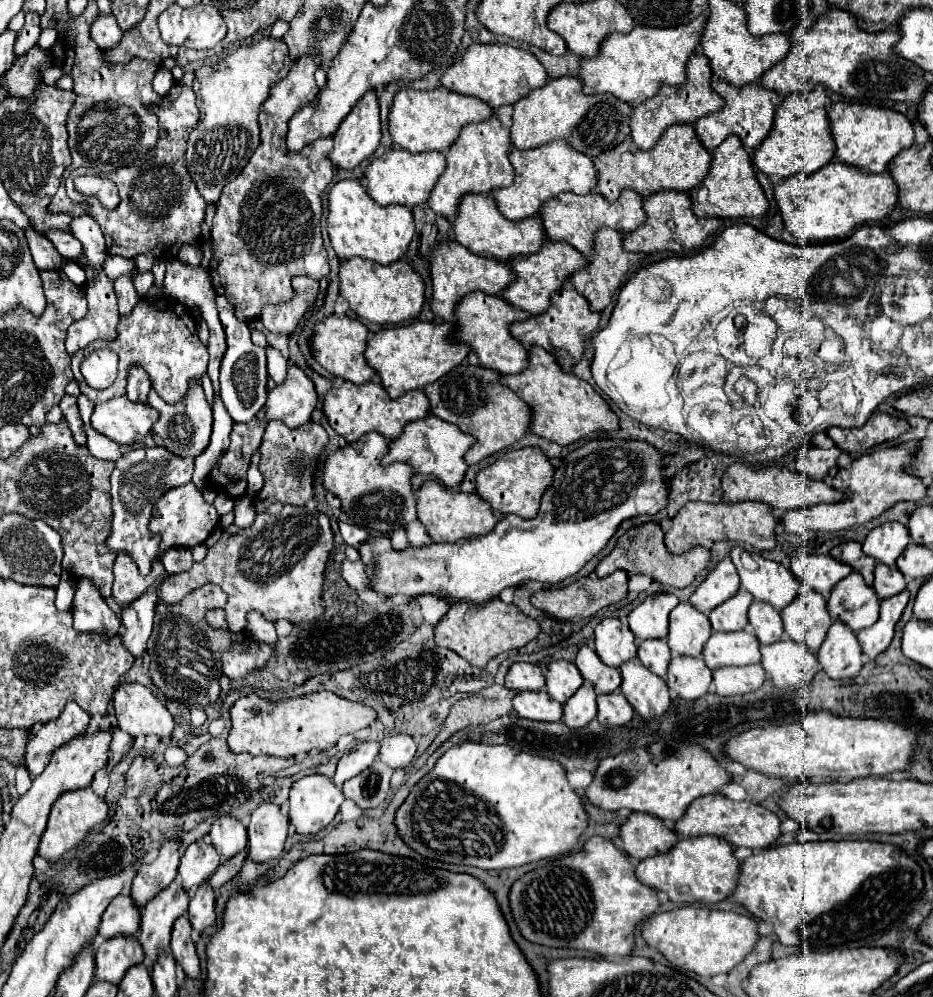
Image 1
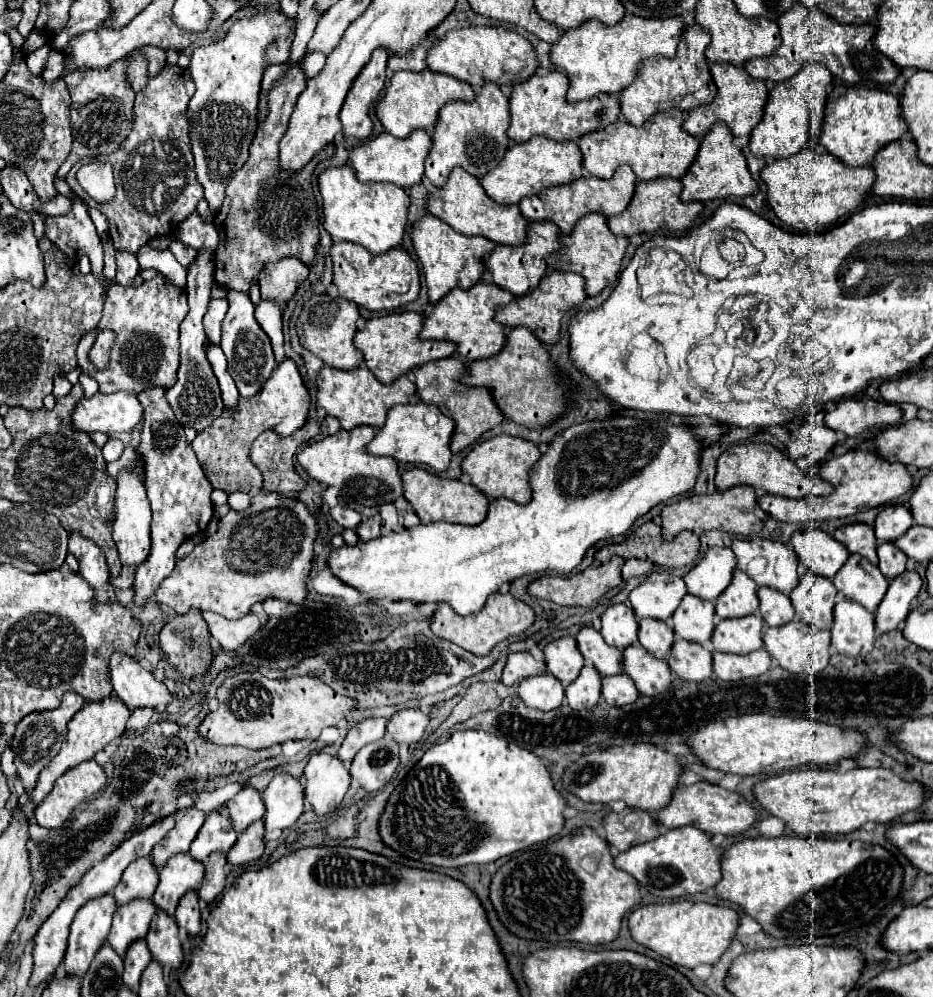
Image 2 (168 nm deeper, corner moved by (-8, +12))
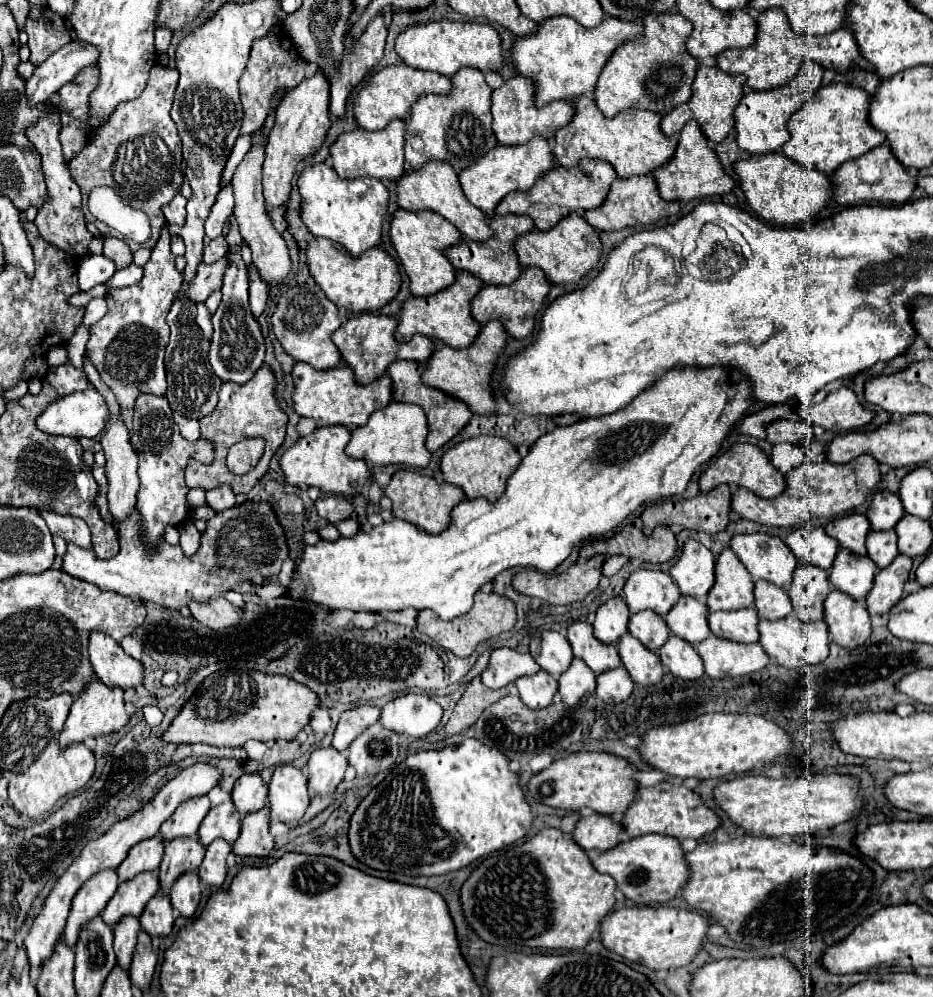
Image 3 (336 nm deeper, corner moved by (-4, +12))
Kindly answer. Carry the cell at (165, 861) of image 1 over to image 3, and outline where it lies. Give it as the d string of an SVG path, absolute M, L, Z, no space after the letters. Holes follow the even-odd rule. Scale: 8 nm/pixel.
M196 796L196 798L184 800L176 808L172 818L168 818L162 824L160 836L164 840L174 840L176 836L196 836L208 810L210 810L210 798L208 796Z

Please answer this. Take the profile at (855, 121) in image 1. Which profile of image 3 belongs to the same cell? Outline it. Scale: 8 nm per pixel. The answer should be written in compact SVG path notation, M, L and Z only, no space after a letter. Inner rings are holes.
M844 82L822 86L812 100L808 100L800 110L796 110L790 116L786 124L790 140L780 150L790 160L830 176L836 170L836 166L860 158L872 148L884 144L884 134L878 134L868 122L868 104L870 94L862 88Z

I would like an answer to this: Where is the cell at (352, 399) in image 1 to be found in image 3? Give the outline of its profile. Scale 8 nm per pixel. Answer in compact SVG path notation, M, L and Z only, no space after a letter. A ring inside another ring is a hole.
M296 362L292 366L292 380L294 380L294 394L292 394L294 412L298 416L312 418L316 426L340 424L340 426L356 428L364 424L374 410L384 408L392 400L392 382L388 380L388 374L362 386L354 382L352 368L344 364L340 364L340 368L314 370L312 366L304 362Z

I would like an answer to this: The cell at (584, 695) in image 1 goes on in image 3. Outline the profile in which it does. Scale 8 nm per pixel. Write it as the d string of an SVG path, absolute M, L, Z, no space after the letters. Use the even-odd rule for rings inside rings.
M574 658L568 670L558 678L558 684L560 684L558 692L562 696L562 702L568 706L576 706L594 692L596 674L584 664L584 660Z

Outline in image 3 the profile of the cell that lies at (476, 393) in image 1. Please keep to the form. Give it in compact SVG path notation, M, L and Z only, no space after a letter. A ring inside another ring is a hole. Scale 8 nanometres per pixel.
M392 362L386 372L392 378L392 398L396 402L418 404L424 410L424 414L428 418L426 448L430 452L436 452L440 446L444 446L448 440L452 440L452 436L456 436L456 432L460 432L460 428L464 428L470 412L468 412L468 408L464 408L464 404L460 404L460 400L452 400L450 396L444 396L444 392L436 392L436 388L428 388L428 386L420 384L422 370L424 370L424 366L416 364L416 362Z

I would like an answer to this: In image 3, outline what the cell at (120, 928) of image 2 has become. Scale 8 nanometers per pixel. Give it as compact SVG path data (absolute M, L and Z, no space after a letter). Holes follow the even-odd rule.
M142 872L140 876L134 876L132 880L120 882L116 894L108 900L102 918L108 926L114 926L122 916L132 914L132 916L140 916L140 912L144 912L146 902L158 894L160 890L160 882L158 876L152 872Z

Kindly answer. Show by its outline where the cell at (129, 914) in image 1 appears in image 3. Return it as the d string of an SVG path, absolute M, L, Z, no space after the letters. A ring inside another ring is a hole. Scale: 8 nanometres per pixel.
M160 836L142 840L128 852L124 862L116 868L120 882L130 880L140 872L158 872L162 854L164 854L164 840Z

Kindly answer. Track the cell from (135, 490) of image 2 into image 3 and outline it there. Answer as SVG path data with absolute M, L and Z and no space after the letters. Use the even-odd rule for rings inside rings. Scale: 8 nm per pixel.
M84 354L84 372L90 380L90 384L94 386L94 390L104 398L106 406L108 406L108 422L106 428L100 436L100 444L102 444L102 452L106 456L106 476L108 476L108 506L114 518L124 520L124 516L128 516L128 512L132 512L132 508L136 506L136 492L138 492L138 474L136 474L136 466L138 466L138 456L128 440L128 430L120 418L120 408L118 402L114 398L114 394L110 392L110 388L102 382L100 374L96 368L92 368L92 362L88 358L88 354Z

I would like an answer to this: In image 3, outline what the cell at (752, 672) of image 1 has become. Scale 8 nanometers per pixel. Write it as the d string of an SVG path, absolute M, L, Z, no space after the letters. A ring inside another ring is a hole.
M712 634L706 640L698 642L694 648L704 662L704 672L714 680L758 672L770 660L758 642L736 644L720 640L718 636Z

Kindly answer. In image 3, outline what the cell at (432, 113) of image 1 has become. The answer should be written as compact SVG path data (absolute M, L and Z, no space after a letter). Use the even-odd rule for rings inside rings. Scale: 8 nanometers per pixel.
M396 64L396 66L386 66L372 74L370 82L354 96L354 118L358 122L358 128L362 130L380 130L388 124L388 120L394 118L408 118L408 108L418 100L420 94L444 94L452 82L436 72L424 72L424 70L414 70L406 64Z

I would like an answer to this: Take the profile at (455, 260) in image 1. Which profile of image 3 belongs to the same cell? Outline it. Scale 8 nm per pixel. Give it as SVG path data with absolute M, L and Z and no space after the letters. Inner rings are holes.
M398 208L392 214L390 238L398 252L402 268L410 280L410 292L414 296L428 296L428 294L440 292L440 290L448 288L450 284L454 284L456 270L446 260L442 250L452 244L458 244L460 232L456 232L456 228L452 228L452 224L448 224L448 220L444 220L440 214L430 212L430 210L412 212L412 210Z

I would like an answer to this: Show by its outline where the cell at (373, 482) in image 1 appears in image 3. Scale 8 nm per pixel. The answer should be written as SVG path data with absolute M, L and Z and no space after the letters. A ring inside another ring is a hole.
M324 426L316 428L308 436L300 436L280 458L280 470L284 472L284 480L292 486L316 486L324 494L356 498L370 478L370 466L364 460L354 460L344 454L344 448L350 440L350 430L344 426Z

